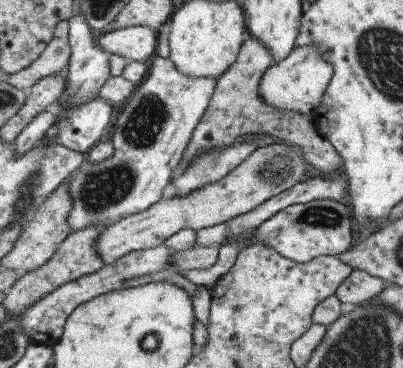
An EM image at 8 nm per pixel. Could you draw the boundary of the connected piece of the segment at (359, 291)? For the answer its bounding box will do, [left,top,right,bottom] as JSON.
[334,269,382,308]

